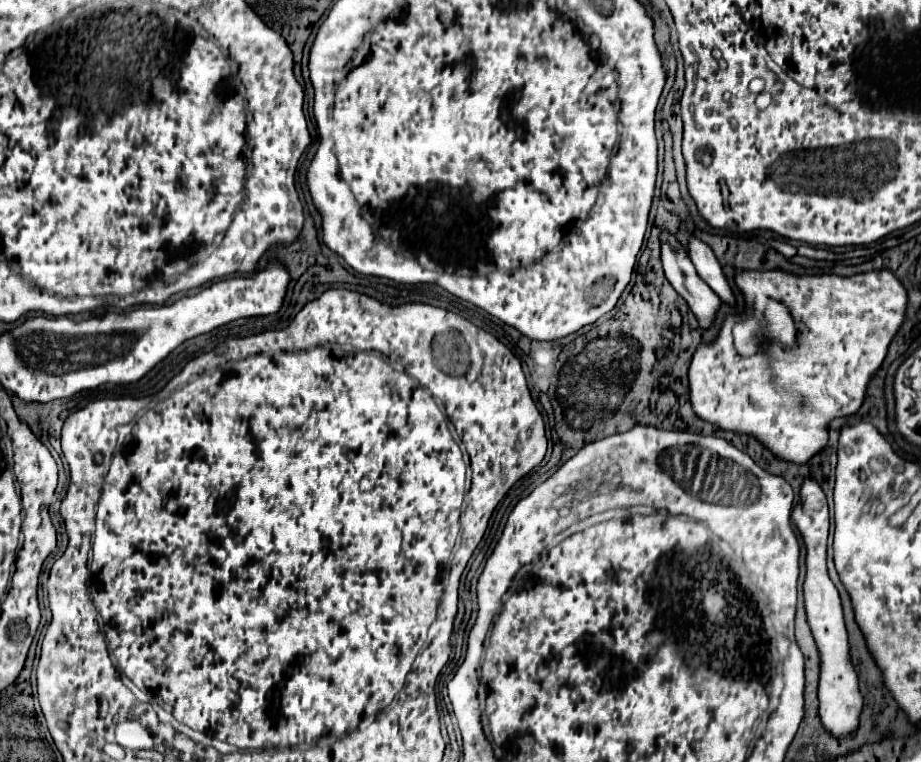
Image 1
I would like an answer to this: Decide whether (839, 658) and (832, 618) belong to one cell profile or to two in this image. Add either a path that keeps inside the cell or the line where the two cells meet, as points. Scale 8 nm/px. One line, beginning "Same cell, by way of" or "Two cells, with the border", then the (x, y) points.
Same cell, by way of (836, 638)

